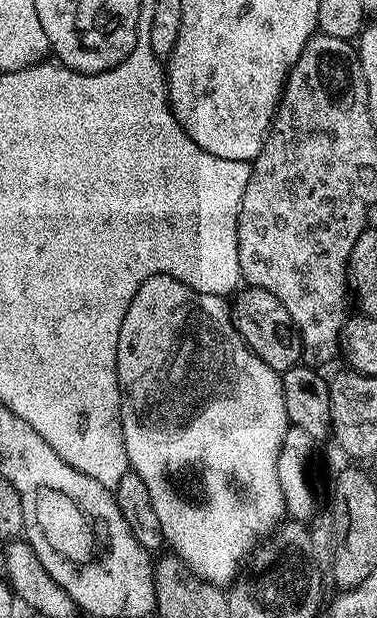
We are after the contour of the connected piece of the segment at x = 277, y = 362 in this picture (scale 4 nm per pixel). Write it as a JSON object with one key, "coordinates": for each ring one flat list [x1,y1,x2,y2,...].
{"coordinates":[[243,287,234,294,233,300,229,308,235,332,239,334,243,344,257,355,257,359,265,363,265,367,281,375,303,361,303,338,295,328,289,311,285,311,285,306,281,304,281,299,277,299,277,295,269,295,269,291,264,289]]}

